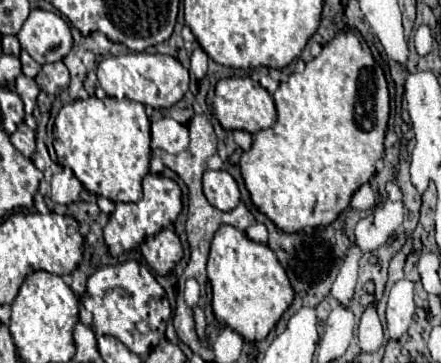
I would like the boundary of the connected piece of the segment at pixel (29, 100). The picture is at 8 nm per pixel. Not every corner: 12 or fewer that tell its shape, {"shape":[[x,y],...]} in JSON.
{"shape":[[20,76],[16,90],[24,102],[26,114],[30,114],[38,84],[34,78]]}

